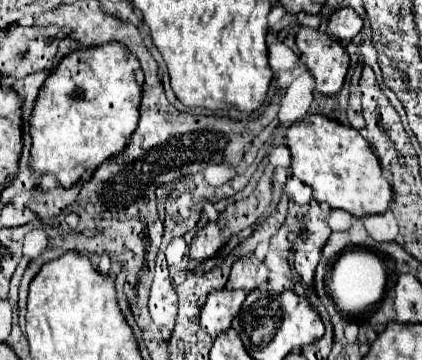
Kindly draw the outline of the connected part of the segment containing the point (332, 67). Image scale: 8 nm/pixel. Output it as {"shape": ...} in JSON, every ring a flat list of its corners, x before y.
{"shape":[[301,27,295,41,305,65,315,77,317,91,325,95,339,93,349,69,349,53,335,35]]}

